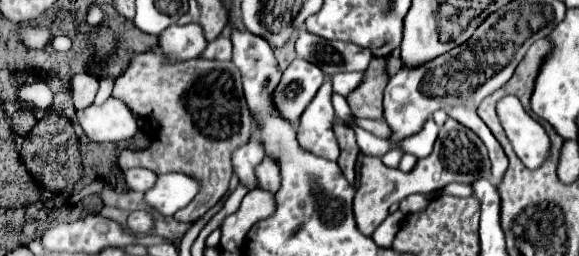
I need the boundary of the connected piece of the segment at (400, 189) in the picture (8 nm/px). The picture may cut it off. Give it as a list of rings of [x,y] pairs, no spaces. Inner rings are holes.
[[[448,119],[434,143],[434,151],[418,159],[414,169],[410,173],[402,173],[400,169],[390,169],[382,165],[378,157],[364,157],[362,171],[360,171],[360,185],[354,197],[354,217],[358,231],[362,235],[372,235],[374,229],[388,217],[388,209],[394,203],[400,203],[400,199],[412,195],[412,193],[434,193],[446,187],[448,183],[474,183],[482,177],[490,177],[492,165],[486,151],[486,145],[472,129],[466,129],[456,119]]]

